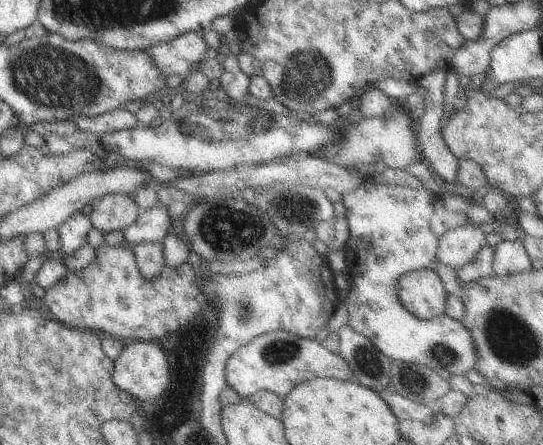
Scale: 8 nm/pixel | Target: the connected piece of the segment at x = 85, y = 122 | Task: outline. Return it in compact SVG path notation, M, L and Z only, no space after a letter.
M126 108L115 109L96 117L78 115L78 117L72 117L71 120L78 125L80 131L90 131L98 136L134 129L138 124L136 114L128 112Z

